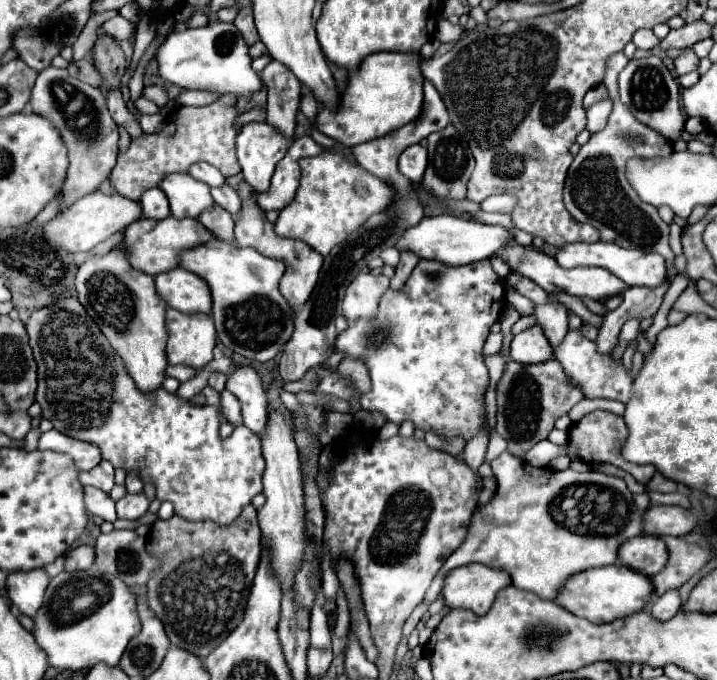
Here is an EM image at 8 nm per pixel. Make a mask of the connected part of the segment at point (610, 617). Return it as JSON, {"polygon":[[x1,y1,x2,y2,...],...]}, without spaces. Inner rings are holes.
{"polygon":[[606,565,574,575,562,587,562,593,558,593,556,603,578,617,586,617,592,623,610,623,618,617,624,619,626,615,634,615,634,611,642,611,646,607,646,599,652,593,654,583,650,583,650,577,632,571,624,565]]}

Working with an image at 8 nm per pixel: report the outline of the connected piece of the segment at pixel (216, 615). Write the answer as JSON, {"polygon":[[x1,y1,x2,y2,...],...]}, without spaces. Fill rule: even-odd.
{"polygon":[[252,505,244,507,236,523,226,527,220,527,210,521,194,523,178,515,166,521,158,519,152,525,150,535,146,537,146,543,148,543,146,549,152,555,162,555,162,567,154,571,148,583,150,609,164,623,166,635,172,645,184,647,184,651,192,651,192,655,200,655,200,657,210,655,210,651,214,651,214,647,218,647,218,643,222,643,222,639,226,639,226,635,230,635,230,631,234,631,234,627,242,621,242,615,246,609,246,601,248,601,250,587,252,587,260,553,262,553,256,509]]}

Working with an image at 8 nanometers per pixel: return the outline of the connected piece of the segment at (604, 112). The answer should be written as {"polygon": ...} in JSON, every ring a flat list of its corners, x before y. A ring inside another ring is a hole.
{"polygon":[[604,99,604,101,594,103,594,105,586,111,586,129,588,129,590,133,596,133,596,131,600,131,602,127,606,127,606,121,608,121,610,111,612,111,612,101,610,101,610,99]]}

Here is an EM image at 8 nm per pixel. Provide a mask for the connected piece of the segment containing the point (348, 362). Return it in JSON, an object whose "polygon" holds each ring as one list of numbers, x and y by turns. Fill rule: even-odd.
{"polygon":[[344,359,340,363,340,367,344,373,342,375,350,375,350,379,354,379,354,385,358,387,360,393,366,393,370,391,370,377,368,377,368,369,364,367,362,361,354,361,354,359]]}

